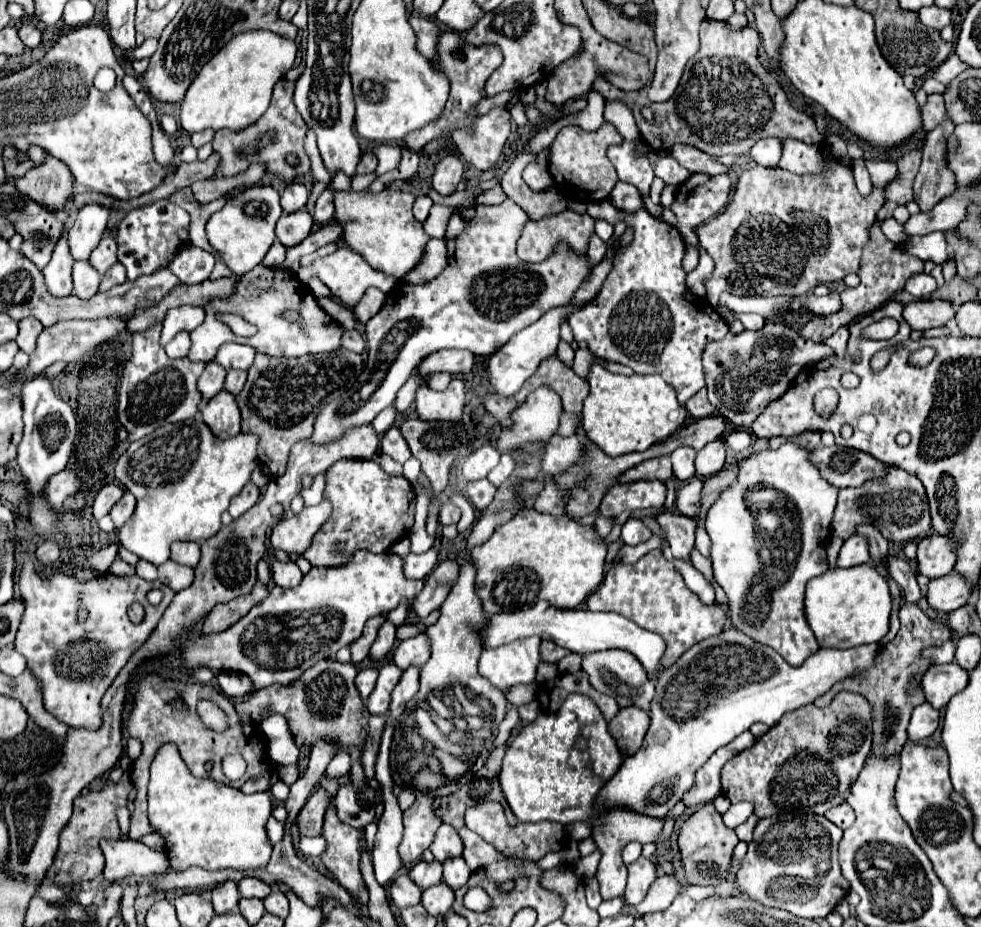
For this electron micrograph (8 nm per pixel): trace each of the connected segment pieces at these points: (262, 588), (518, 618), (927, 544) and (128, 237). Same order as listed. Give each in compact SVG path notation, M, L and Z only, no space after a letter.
M257 582L253 594L249 596L241 596L235 598L233 602L215 606L213 612L209 612L209 616L203 622L203 634L217 634L217 632L225 632L229 626L233 626L235 622L239 622L255 604L259 604L261 600L267 598L267 586Z
M537 602L537 606L521 612L507 612L491 616L489 626L483 630L485 648L497 648L501 644L513 642L517 638L527 638L537 634L539 638L547 638L557 646L563 646L577 654L591 654L609 648L621 648L631 652L647 670L649 680L657 680L661 674L661 658L665 654L665 640L663 636L639 628L635 622L613 614L613 612L591 612L591 610L557 610L549 606L549 602Z
M929 534L919 542L917 574L935 580L951 574L953 566L955 566L955 554L953 554L953 542L949 542L949 538Z
M159 200L149 206L141 206L137 210L131 210L117 228L117 258L127 270L127 278L135 280L143 274L153 274L161 266L167 266L181 248L189 244L189 214L169 202Z

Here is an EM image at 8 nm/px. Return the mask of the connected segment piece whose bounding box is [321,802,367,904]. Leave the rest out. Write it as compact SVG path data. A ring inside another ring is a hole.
M331 802L331 804L329 804L329 810L325 812L323 838L327 840L327 848L325 848L325 852L321 854L321 860L323 860L325 868L329 870L329 874L331 874L341 886L347 886L347 890L353 894L353 898L355 898L359 904L365 904L365 902L367 902L367 886L365 886L365 882L363 882L361 868L359 868L359 860L361 860L361 854L363 854L365 832L343 824L343 822L337 818L335 804Z

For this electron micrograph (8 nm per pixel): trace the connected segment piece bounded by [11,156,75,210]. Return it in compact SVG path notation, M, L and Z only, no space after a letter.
M47 156L45 164L29 170L21 180L11 180L23 194L29 194L35 202L45 202L53 210L61 210L73 192L73 174L69 166L53 156Z

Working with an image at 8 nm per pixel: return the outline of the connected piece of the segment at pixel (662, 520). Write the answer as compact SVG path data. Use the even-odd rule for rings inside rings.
M661 512L659 516L655 516L655 520L663 528L673 556L687 560L695 546L695 520L677 512Z

